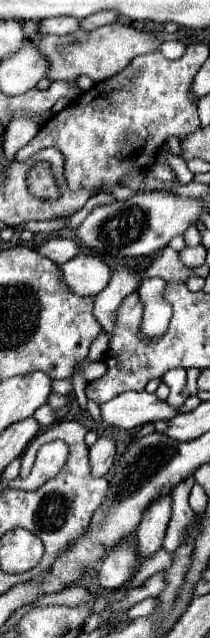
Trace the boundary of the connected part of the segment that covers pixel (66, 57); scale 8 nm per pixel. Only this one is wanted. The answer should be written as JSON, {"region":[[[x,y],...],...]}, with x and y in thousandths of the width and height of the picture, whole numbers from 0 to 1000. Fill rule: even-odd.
{"region":[[[529,34],[529,38],[481,41],[462,47],[433,47],[433,50],[367,47],[367,50],[319,53],[319,56],[214,53],[176,66],[176,75],[233,97],[233,107],[224,107],[224,122],[233,125],[357,129],[367,119],[405,116],[443,129],[481,129],[500,122],[548,119],[586,107],[605,107],[605,100],[624,100],[624,94],[643,88],[738,82],[757,75],[757,69],[767,69],[767,63],[738,60],[729,53],[710,53],[710,50],[681,50],[681,47],[662,50],[662,47],[624,44],[624,41],[595,41],[595,38],[567,38],[567,34]]]}

